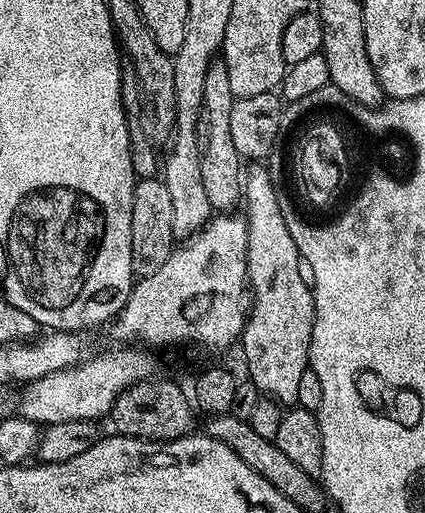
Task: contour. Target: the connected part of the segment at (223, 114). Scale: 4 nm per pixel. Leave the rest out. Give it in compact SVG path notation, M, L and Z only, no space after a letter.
M215 58L207 66L207 78L203 85L203 116L208 123L208 147L201 152L201 165L207 202L211 202L213 209L221 214L236 209L233 207L236 204L238 207L243 200L243 161L239 150L235 150L235 141L231 139L231 106L234 99L225 61Z

